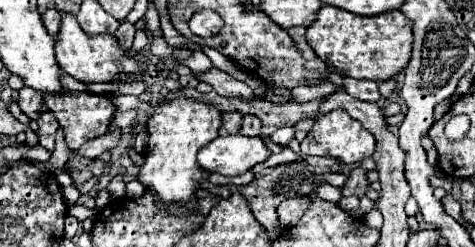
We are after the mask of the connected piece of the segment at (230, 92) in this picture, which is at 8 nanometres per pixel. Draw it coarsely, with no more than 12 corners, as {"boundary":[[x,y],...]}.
{"boundary":[[211,68],[193,74],[199,82],[207,82],[219,96],[253,98],[253,90]]}

